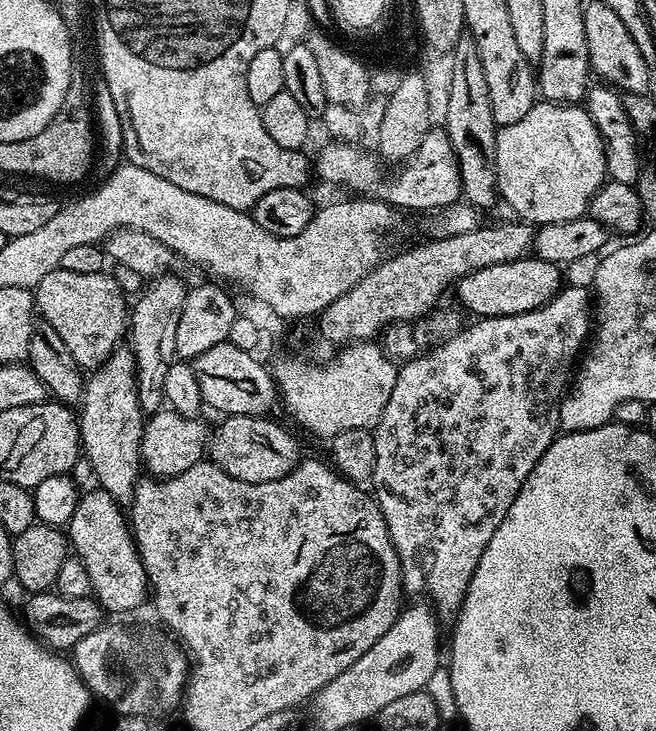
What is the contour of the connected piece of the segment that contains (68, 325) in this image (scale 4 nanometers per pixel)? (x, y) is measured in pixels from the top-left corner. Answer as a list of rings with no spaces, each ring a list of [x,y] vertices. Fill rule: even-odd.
[[[59,267],[54,269],[34,289],[34,299],[42,320],[54,328],[66,342],[81,369],[95,370],[108,361],[121,347],[130,324],[130,304],[118,282],[107,271],[98,274],[73,274]]]

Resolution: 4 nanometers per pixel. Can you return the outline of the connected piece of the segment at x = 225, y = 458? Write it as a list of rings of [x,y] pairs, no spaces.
[[[224,416],[210,436],[211,463],[230,474],[230,478],[238,478],[242,482],[270,482],[293,472],[302,462],[300,444],[278,421],[272,419],[268,416]]]

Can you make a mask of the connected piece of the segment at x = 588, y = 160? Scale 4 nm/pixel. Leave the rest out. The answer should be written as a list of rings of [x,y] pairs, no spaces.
[[[538,102],[526,114],[526,118],[522,118],[513,124],[503,125],[496,133],[496,168],[498,196],[501,201],[505,200],[514,211],[517,212],[521,221],[527,222],[533,226],[542,224],[557,224],[558,222],[570,222],[571,220],[581,219],[588,211],[588,203],[594,198],[594,194],[606,183],[608,171],[606,170],[606,154],[604,153],[604,143],[598,134],[598,130],[594,126],[594,122],[590,118],[587,107],[580,104],[553,104],[551,102]]]

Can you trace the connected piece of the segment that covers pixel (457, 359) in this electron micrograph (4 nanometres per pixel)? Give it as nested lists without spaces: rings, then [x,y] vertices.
[[[564,286],[550,302],[546,302],[541,308],[513,316],[476,318],[471,322],[473,324],[469,328],[468,325],[461,327],[455,336],[444,341],[443,344],[438,344],[435,348],[399,365],[394,390],[390,394],[390,402],[386,402],[386,410],[382,410],[382,418],[377,422],[372,432],[374,474],[370,481],[370,488],[373,488],[371,491],[374,493],[375,502],[382,510],[388,533],[394,542],[398,575],[403,591],[405,593],[413,592],[416,595],[413,597],[416,598],[427,598],[437,617],[440,618],[459,616],[460,607],[464,604],[464,595],[468,593],[474,570],[478,566],[490,538],[494,538],[494,530],[498,530],[502,518],[506,518],[506,510],[510,510],[514,498],[518,498],[518,490],[522,490],[530,470],[534,470],[534,466],[540,461],[542,454],[546,454],[546,450],[558,435],[560,401],[566,395],[570,377],[574,372],[574,365],[589,339],[590,329],[594,324],[594,304],[590,299],[589,289],[587,292],[584,288]]]

